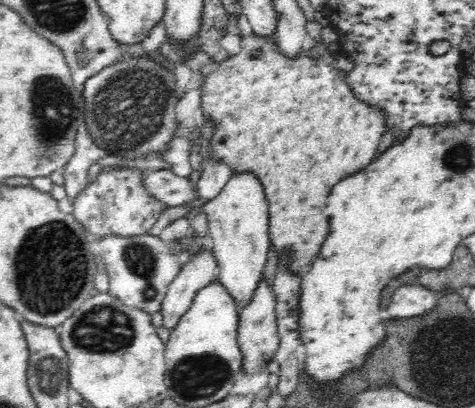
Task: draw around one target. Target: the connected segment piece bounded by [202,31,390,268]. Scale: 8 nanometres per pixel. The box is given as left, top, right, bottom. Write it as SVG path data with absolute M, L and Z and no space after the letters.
M253 31L252 34L241 36L241 50L238 54L228 56L228 58L220 61L216 68L207 73L203 82L204 88L202 88L204 116L216 120L216 131L212 140L210 140L213 152L212 158L224 159L230 166L234 166L234 170L254 170L258 176L262 176L266 193L268 193L270 199L270 242L276 246L278 252L284 247L294 247L298 260L292 265L296 268L307 268L312 259L316 257L325 238L330 234L332 206L328 202L328 197L333 186L348 173L358 170L375 157L380 144L382 144L382 136L388 130L388 120L390 120L386 107L367 102L366 99L354 92L354 86L348 82L349 74L347 72L330 64L322 53L320 56L310 54L310 49L311 45L308 43L302 46L302 50L298 53L291 55L282 50L275 34L263 35Z

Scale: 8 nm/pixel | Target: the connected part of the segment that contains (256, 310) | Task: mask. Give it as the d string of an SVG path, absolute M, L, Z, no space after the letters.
M264 272L259 276L250 302L246 303L246 306L241 308L239 342L242 353L244 353L244 369L246 369L248 373L259 372L259 356L262 353L268 353L268 355L273 356L275 350L280 345L280 340L276 291L274 291L273 284L270 284L270 280L268 280L268 274Z

